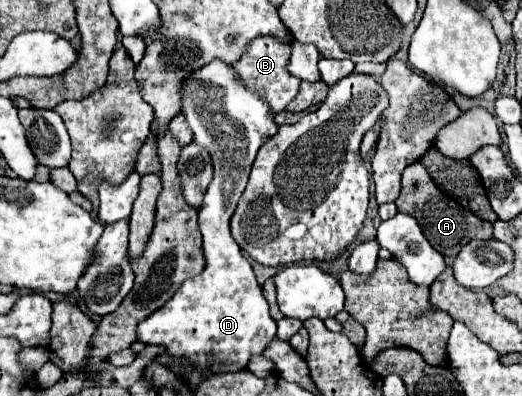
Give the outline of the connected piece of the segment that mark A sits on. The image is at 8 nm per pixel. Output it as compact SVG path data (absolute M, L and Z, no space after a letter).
M414 162L404 170L404 174L402 174L402 192L396 198L396 206L398 206L398 212L406 212L406 214L412 214L416 218L416 222L420 224L428 242L442 256L458 254L458 248L462 248L466 242L470 242L474 238L480 238L480 240L492 238L492 226L488 228L486 220L480 220L478 216L474 216L470 210L462 208L456 200L446 198L436 188L436 184L432 182L432 178L430 178L428 170L422 166L422 162Z

